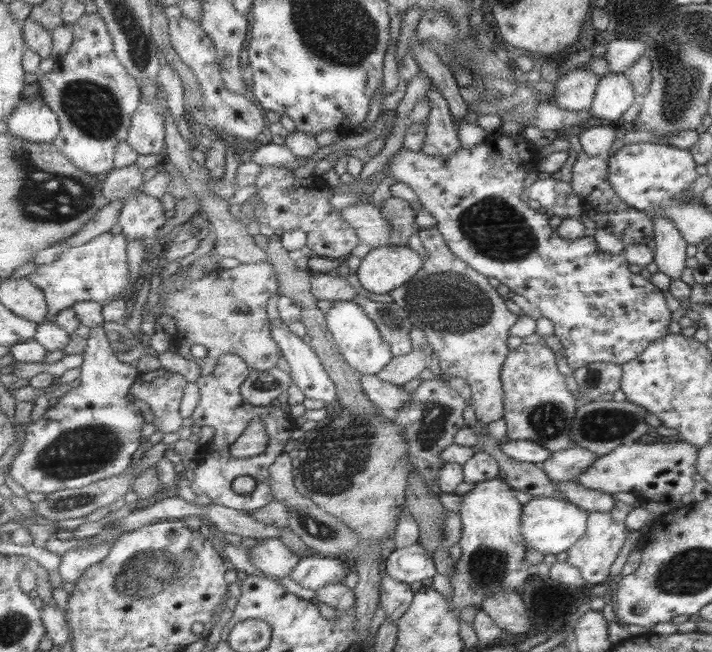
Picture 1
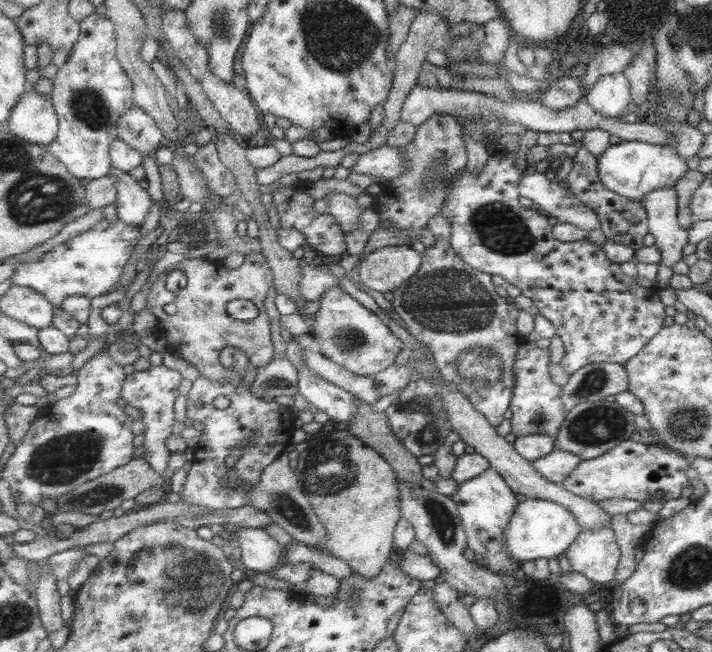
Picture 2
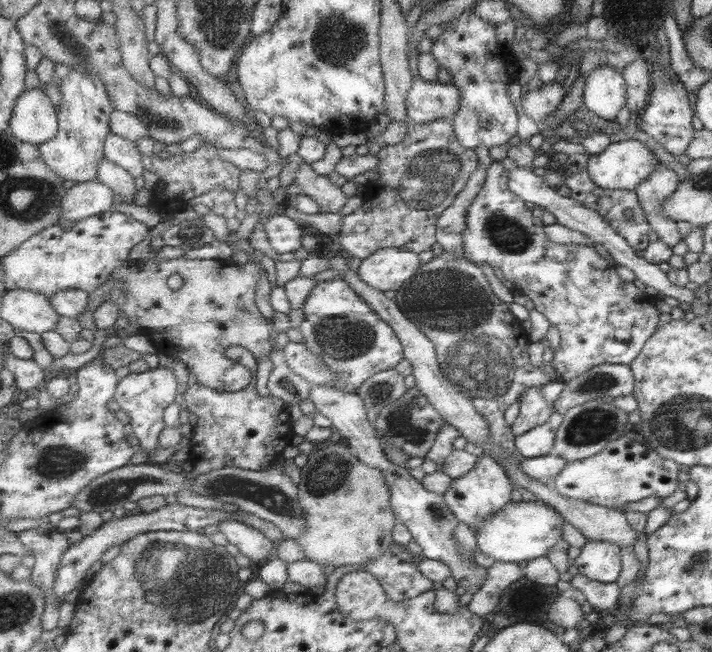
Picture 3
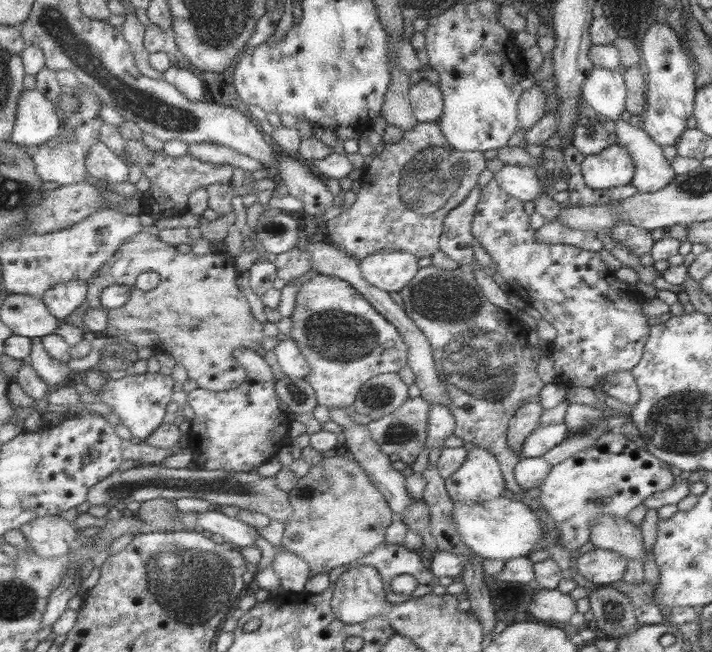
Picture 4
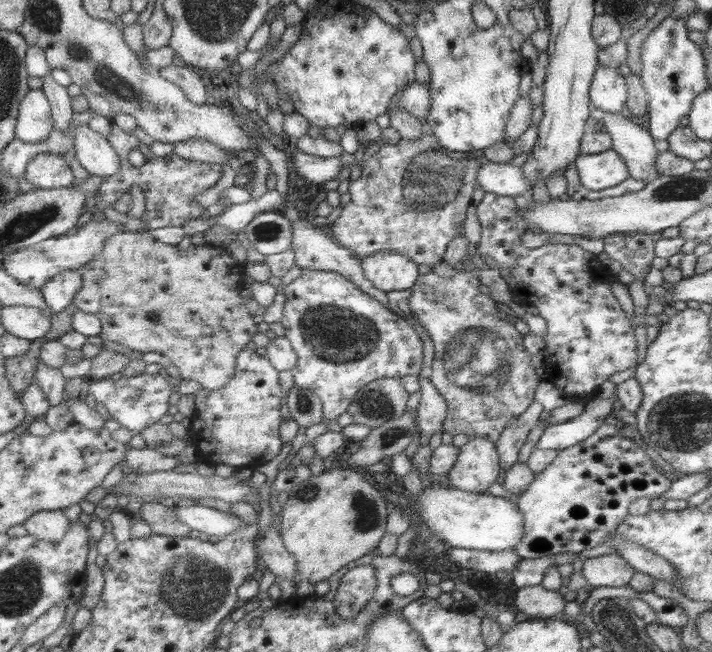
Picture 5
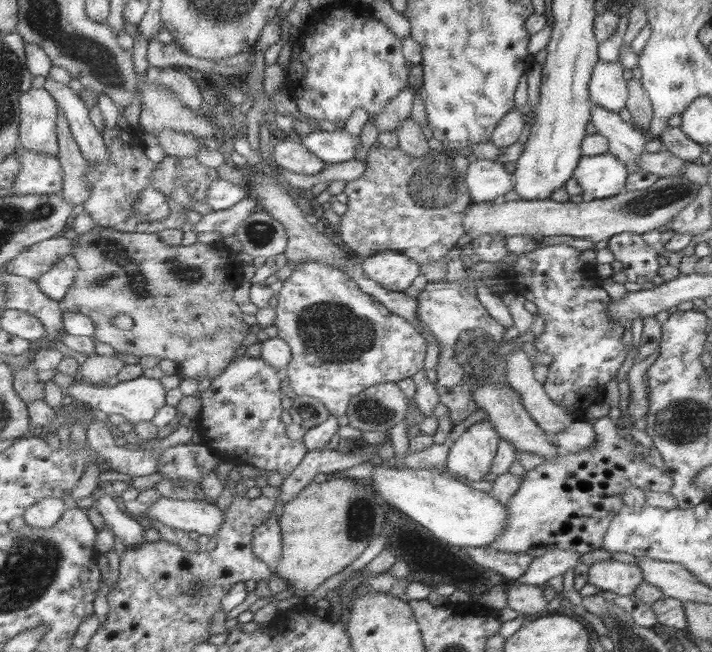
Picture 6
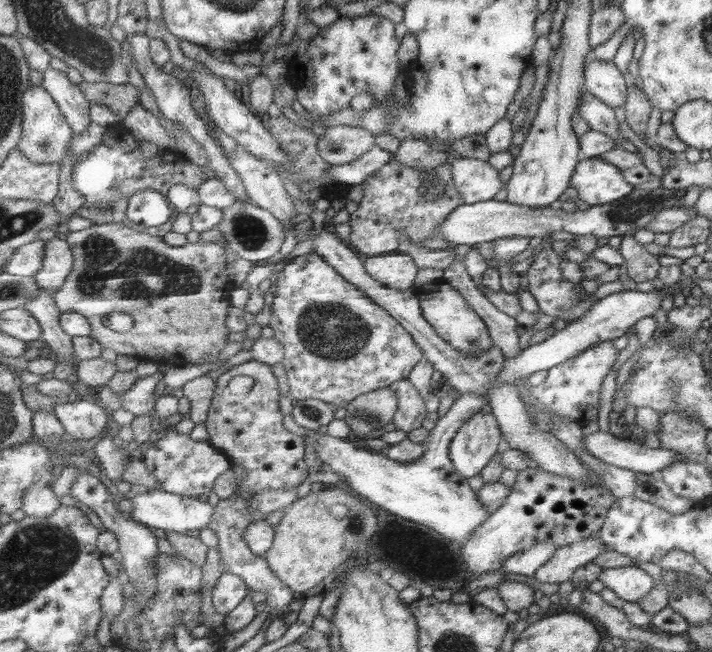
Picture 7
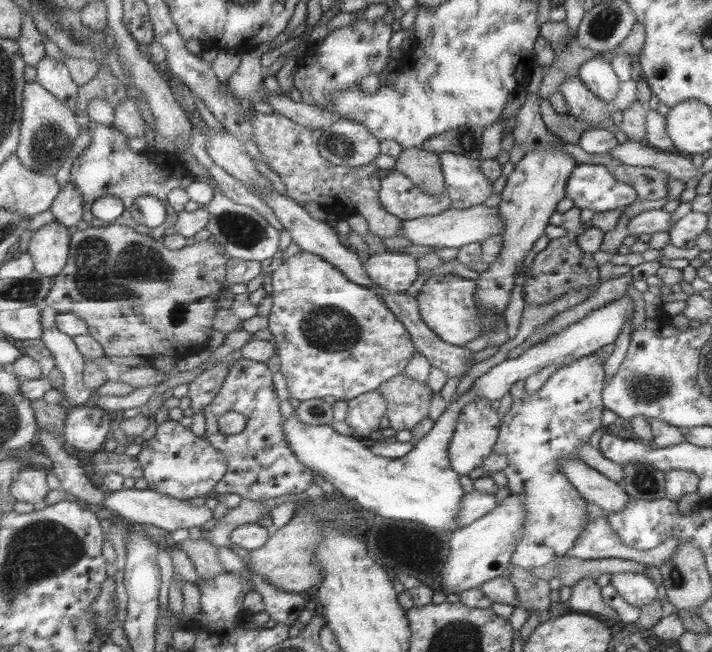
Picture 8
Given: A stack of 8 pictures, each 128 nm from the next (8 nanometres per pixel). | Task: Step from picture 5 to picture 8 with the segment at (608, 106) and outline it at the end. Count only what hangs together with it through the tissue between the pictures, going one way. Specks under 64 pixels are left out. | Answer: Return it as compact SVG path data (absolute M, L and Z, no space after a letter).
M595 56L583 62L577 70L581 83L599 101L610 102L616 95L620 86L608 62L608 58Z

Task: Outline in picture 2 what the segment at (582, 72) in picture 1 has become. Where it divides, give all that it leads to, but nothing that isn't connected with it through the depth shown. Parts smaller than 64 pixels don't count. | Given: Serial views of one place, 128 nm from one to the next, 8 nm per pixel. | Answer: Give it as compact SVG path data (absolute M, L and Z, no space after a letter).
M559 77L538 98L543 107L559 111L575 106L581 101L583 94L577 77Z

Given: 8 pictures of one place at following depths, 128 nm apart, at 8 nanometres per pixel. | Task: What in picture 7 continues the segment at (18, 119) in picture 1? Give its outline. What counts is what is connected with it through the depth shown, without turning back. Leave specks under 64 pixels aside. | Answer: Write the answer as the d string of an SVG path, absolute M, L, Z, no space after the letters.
M32 86L24 93L24 134L18 146L37 164L62 164L68 156L73 128L53 96L42 86Z

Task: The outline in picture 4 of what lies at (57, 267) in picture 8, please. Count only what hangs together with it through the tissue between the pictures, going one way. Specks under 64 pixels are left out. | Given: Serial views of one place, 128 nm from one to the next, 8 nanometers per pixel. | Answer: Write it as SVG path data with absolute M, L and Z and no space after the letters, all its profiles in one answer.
M72 280L68 283L59 283L49 289L43 300L48 305L53 316L62 322L67 319L79 306L87 303L89 286L87 281Z

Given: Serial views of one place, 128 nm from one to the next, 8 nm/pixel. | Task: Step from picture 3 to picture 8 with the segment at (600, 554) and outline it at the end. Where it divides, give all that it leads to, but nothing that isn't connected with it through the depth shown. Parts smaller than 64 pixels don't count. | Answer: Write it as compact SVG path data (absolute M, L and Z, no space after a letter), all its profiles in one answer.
M643 573L611 575L610 586L627 604L641 609L656 598L656 585Z

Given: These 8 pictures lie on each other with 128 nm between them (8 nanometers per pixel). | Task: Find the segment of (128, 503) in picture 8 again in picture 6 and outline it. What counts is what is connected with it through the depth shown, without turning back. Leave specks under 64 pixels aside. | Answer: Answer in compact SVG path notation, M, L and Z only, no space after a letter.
M162 496L148 506L146 516L187 533L216 537L226 520L226 510L207 500Z

